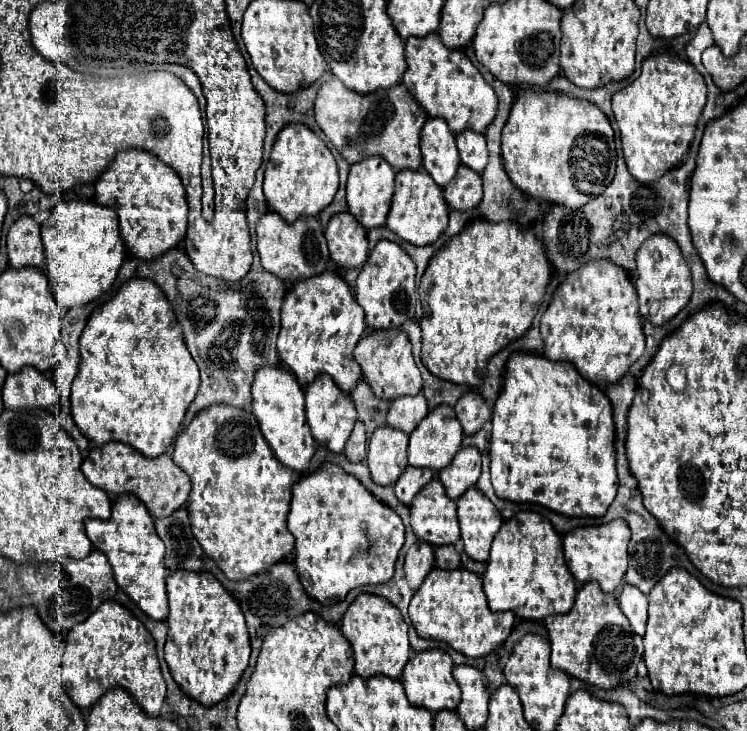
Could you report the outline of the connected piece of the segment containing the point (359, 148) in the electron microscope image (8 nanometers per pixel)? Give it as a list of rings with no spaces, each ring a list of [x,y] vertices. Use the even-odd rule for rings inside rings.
[[[332,78],[318,90],[314,118],[332,146],[350,164],[356,164],[370,156],[380,156],[396,172],[418,170],[422,166],[420,130],[426,124],[428,116],[426,112],[422,112],[422,106],[418,106],[418,102],[406,92],[404,84],[360,96],[356,92],[350,92],[338,78]]]

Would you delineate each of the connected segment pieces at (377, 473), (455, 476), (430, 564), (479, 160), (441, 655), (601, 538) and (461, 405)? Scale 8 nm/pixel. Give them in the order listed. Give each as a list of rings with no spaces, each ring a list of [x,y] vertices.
[[[382,426],[372,434],[366,464],[376,484],[392,486],[398,480],[398,476],[408,466],[406,444],[408,436],[402,430],[394,430],[390,426]]]
[[[462,448],[458,456],[440,472],[440,480],[448,498],[458,500],[468,488],[476,484],[480,476],[480,452],[478,448]]]
[[[418,540],[406,554],[404,570],[406,570],[406,580],[412,590],[416,590],[426,574],[434,568],[434,548],[422,540]]]
[[[474,130],[460,132],[456,136],[456,142],[458,142],[458,152],[460,152],[462,164],[466,164],[468,168],[472,168],[474,172],[480,174],[488,164],[488,150],[486,150],[484,134],[478,134]]]
[[[426,650],[414,654],[408,660],[402,676],[402,686],[406,690],[410,704],[418,708],[426,708],[430,712],[438,712],[442,708],[456,710],[460,704],[460,688],[452,676],[452,668],[454,668],[452,658],[442,650]]]
[[[612,520],[602,526],[584,526],[568,532],[564,536],[564,558],[572,576],[578,582],[598,582],[602,592],[614,592],[614,588],[622,582],[628,568],[628,542],[630,528],[626,528],[624,520]]]
[[[476,392],[464,394],[456,402],[454,410],[458,414],[458,420],[460,420],[466,436],[476,434],[490,420],[490,416],[492,416],[492,410],[488,408],[486,400],[482,400],[482,396],[478,396]]]

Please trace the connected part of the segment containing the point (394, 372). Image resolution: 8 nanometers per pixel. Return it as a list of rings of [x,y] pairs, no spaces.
[[[400,328],[374,330],[374,332],[366,334],[358,342],[358,346],[354,350],[354,358],[360,364],[364,380],[370,384],[374,396],[378,396],[382,400],[396,400],[400,396],[414,396],[422,390],[422,376],[414,364],[408,336]]]

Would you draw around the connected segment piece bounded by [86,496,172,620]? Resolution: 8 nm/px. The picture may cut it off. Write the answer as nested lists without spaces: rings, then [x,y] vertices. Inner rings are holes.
[[[120,496],[112,504],[110,520],[86,520],[86,534],[92,546],[106,554],[116,584],[140,606],[140,610],[154,620],[166,620],[166,578],[172,572],[164,566],[164,542],[156,534],[154,518],[146,512],[146,506],[136,496]]]

